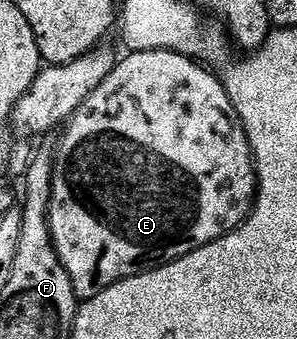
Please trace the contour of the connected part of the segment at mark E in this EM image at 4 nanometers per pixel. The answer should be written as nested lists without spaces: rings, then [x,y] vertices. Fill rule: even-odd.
[[[146,50],[145,52],[128,52],[124,57],[117,59],[114,70],[82,102],[82,106],[71,120],[67,121],[63,129],[64,137],[60,140],[60,149],[55,149],[52,165],[52,205],[48,221],[52,231],[52,241],[56,247],[58,258],[62,266],[70,274],[70,282],[76,291],[77,301],[83,302],[94,298],[94,294],[102,294],[114,282],[149,272],[155,268],[166,266],[218,238],[226,233],[233,232],[252,212],[256,204],[256,165],[252,159],[252,147],[248,145],[248,135],[244,132],[242,122],[230,102],[224,89],[223,79],[216,76],[215,71],[209,70],[203,63],[193,57],[183,56],[177,52],[167,50]]]

